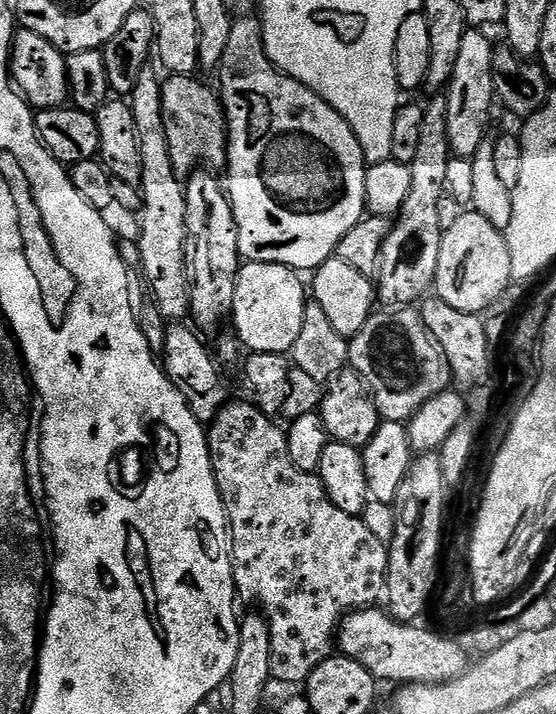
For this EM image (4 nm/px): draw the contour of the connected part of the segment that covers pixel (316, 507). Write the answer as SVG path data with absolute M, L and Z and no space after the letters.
M232 402L225 403L224 407L220 409L217 416L214 417L212 423L207 425L206 435L208 437L208 453L212 459L212 469L214 470L214 478L216 479L216 485L220 491L220 496L224 500L224 511L228 513L228 527L230 529L230 551L232 553L232 577L236 583L236 590L241 601L244 600L257 600L264 609L262 609L262 615L265 620L268 621L270 626L270 650L272 651L272 657L270 658L270 670L272 671L272 680L275 683L280 684L300 684L303 685L310 678L310 674L314 674L314 670L318 670L318 666L323 662L325 658L333 655L334 645L337 643L337 632L340 626L341 620L348 615L349 612L354 612L362 608L371 608L377 603L376 599L383 597L386 592L386 585L388 583L388 549L386 544L378 539L374 534L367 529L364 521L361 517L351 516L346 514L342 510L338 510L338 506L334 506L334 502L328 500L326 490L322 486L319 475L311 472L300 472L298 466L294 466L294 462L290 458L288 453L288 437L283 427L279 428L276 425L277 421L271 416L267 416L262 410L258 410L256 405L251 402L245 402L245 404L232 404Z

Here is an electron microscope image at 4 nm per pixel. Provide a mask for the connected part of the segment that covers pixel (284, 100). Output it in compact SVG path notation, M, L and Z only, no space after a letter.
M255 15L244 16L241 20L240 17L233 19L230 43L226 45L226 54L222 54L218 75L220 75L221 88L219 88L218 95L224 105L224 119L228 126L226 191L228 201L234 210L240 255L245 261L253 264L281 264L287 268L297 269L304 274L311 273L336 256L336 247L340 245L342 238L346 238L346 234L350 234L350 230L354 230L354 226L358 226L358 222L366 215L366 174L369 165L362 154L362 146L358 142L354 130L317 92L310 90L294 77L285 76L273 64L268 53L264 51L264 29Z

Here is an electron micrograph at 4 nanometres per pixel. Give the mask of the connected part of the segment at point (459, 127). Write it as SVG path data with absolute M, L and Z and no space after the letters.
M470 30L462 38L462 47L458 50L458 63L454 65L452 81L446 89L448 141L456 156L469 158L478 150L478 146L482 146L484 140L489 139L488 123L492 120L492 104L494 105L494 44L480 32L483 31Z

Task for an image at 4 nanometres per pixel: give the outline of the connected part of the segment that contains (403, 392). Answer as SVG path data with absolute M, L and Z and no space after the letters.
M392 306L384 311L388 312L373 311L366 326L362 326L362 330L358 330L358 334L349 339L348 362L372 393L372 398L380 409L381 421L404 424L411 420L412 415L430 398L434 398L440 392L449 391L450 369L440 343L430 334L426 322L422 322L419 307Z

